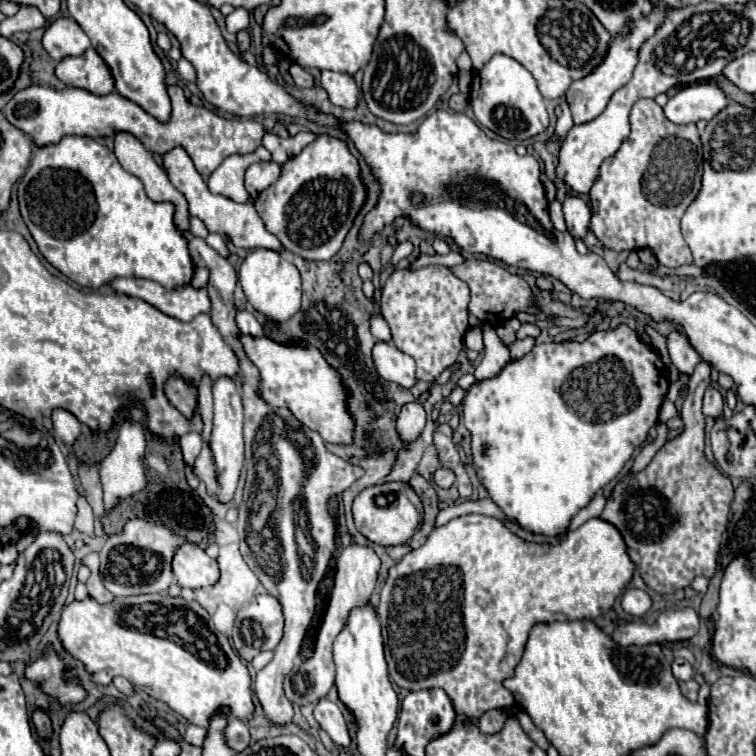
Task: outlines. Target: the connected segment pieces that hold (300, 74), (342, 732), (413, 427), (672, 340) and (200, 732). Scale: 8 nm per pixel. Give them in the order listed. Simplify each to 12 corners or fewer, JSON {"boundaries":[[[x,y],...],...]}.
{"boundaries":[[[298,64],[290,66],[290,74],[300,88],[314,88],[314,76]],[[322,698],[314,718],[334,744],[350,748],[348,724],[334,702]],[[420,396],[402,408],[396,428],[406,444],[416,440],[426,424]],[[682,332],[668,336],[672,364],[692,376],[700,362],[698,352]],[[190,724],[184,738],[194,746],[202,746],[208,730]]]}

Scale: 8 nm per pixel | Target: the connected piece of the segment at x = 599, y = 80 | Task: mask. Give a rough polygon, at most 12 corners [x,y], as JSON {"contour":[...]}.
{"contour":[[650,16],[616,36],[606,60],[566,92],[574,124],[600,116],[630,80]]}

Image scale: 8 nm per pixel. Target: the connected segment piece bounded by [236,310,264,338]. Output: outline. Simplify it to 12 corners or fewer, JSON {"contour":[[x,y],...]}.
{"contour":[[238,310],[236,324],[242,334],[260,336],[262,326],[252,314]]}

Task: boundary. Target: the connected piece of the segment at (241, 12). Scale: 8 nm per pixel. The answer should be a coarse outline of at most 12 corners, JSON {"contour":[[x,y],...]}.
{"contour":[[236,8],[226,16],[226,30],[248,28],[248,10]]}

